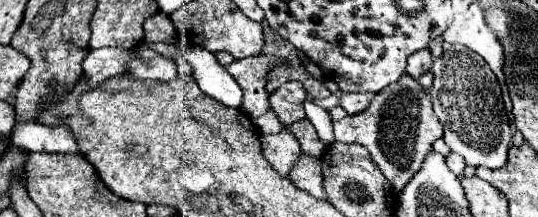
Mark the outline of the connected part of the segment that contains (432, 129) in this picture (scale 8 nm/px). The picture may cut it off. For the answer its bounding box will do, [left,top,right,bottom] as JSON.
[334,74,442,192]

